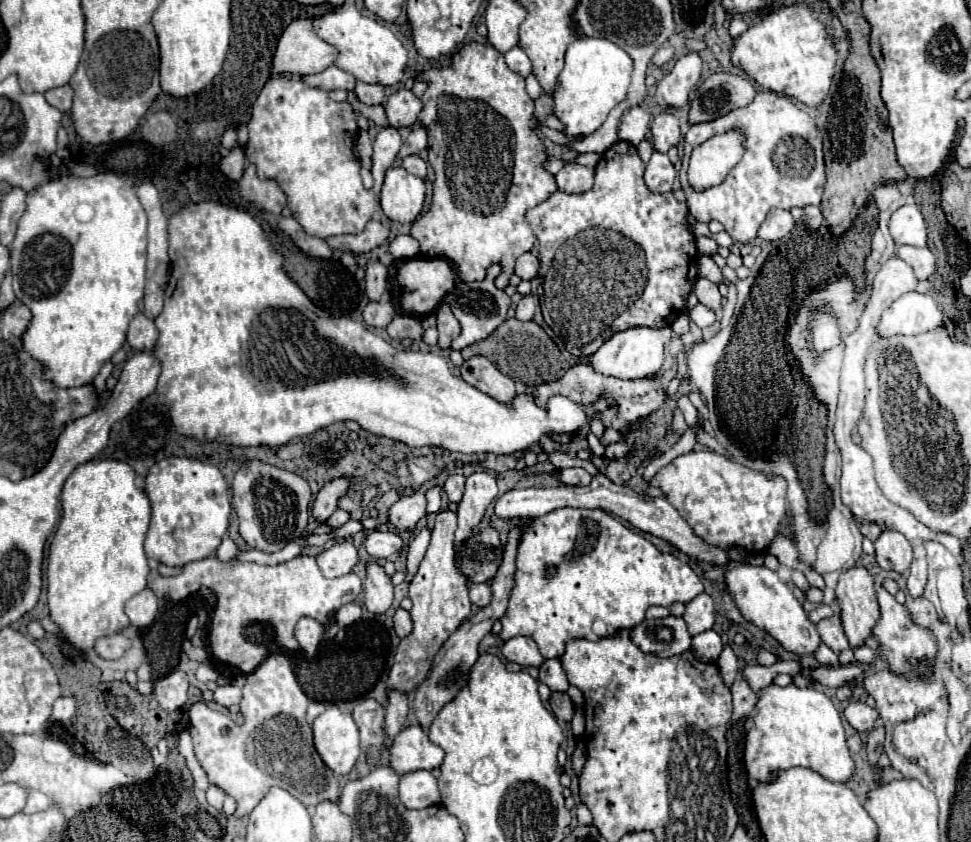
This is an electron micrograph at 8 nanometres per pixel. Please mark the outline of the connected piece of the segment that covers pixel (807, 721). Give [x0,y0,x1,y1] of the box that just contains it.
[745,684,855,782]

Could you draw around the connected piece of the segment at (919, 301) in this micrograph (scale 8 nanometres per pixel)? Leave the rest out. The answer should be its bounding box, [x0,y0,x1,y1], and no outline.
[879,292,943,338]

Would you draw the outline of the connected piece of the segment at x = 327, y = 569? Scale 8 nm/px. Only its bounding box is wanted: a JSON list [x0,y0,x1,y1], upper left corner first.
[315,542,359,578]

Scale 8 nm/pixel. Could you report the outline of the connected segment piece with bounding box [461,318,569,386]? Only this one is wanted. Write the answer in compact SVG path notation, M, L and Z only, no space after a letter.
M509 318L499 328L495 328L485 340L479 340L479 342L467 346L465 350L461 350L461 354L465 360L469 360L473 356L485 356L487 360L491 360L495 364L495 368L501 374L507 374L511 380L525 384L525 386L539 386L545 382L559 380L569 368L569 364L561 356L561 350L557 348L557 344L533 320L519 322L517 318Z

